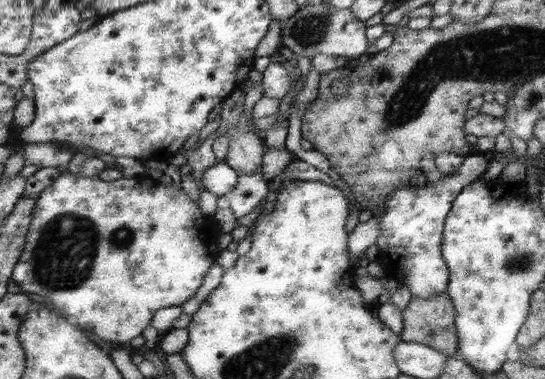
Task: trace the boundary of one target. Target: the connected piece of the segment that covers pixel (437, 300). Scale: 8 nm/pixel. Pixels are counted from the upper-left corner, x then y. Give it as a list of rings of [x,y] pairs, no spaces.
[[[441,292],[427,300],[412,297],[401,313],[403,330],[399,337],[400,341],[422,343],[424,346],[434,348],[449,356],[453,356],[458,350],[458,336],[454,326],[456,313],[454,304],[450,298],[447,298],[446,292]]]

